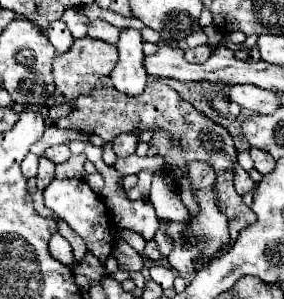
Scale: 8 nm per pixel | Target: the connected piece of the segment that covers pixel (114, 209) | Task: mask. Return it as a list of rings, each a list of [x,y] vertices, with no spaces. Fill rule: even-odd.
[[[72,141],[68,147],[72,154],[85,154],[90,162],[94,162],[96,170],[104,176],[104,190],[102,198],[106,200],[106,206],[112,214],[116,214],[116,224],[120,228],[130,228],[138,234],[142,234],[146,240],[154,238],[158,230],[158,216],[154,206],[148,200],[130,200],[126,192],[122,190],[120,178],[116,176],[116,170],[106,166],[102,160],[102,148],[92,146],[90,142]]]

